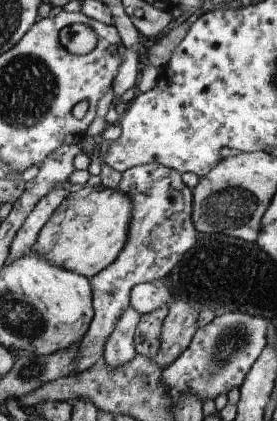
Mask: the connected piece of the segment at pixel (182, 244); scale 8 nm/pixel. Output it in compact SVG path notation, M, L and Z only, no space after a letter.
M147 163L129 169L123 173L123 180L118 188L124 191L132 200L135 207L133 224L131 225L129 242L123 254L114 265L105 269L98 277L91 280L93 286L93 306L95 318L93 319L89 333L82 339L81 348L77 357L77 370L73 373L83 373L93 368L104 360L105 345L116 331L120 318L124 312L132 306L131 291L141 283L158 281L166 274L172 272L172 268L184 258L184 254L196 244L196 228L193 224L194 190L188 188L182 180L182 173L178 170L160 165L159 163Z

